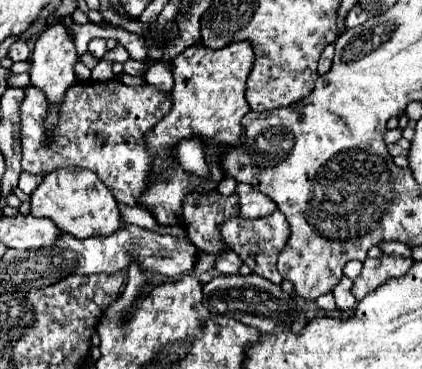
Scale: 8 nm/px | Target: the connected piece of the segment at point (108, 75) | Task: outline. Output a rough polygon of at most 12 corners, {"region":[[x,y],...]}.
{"region":[[99,60],[91,78],[111,80],[113,70],[105,60]]}

